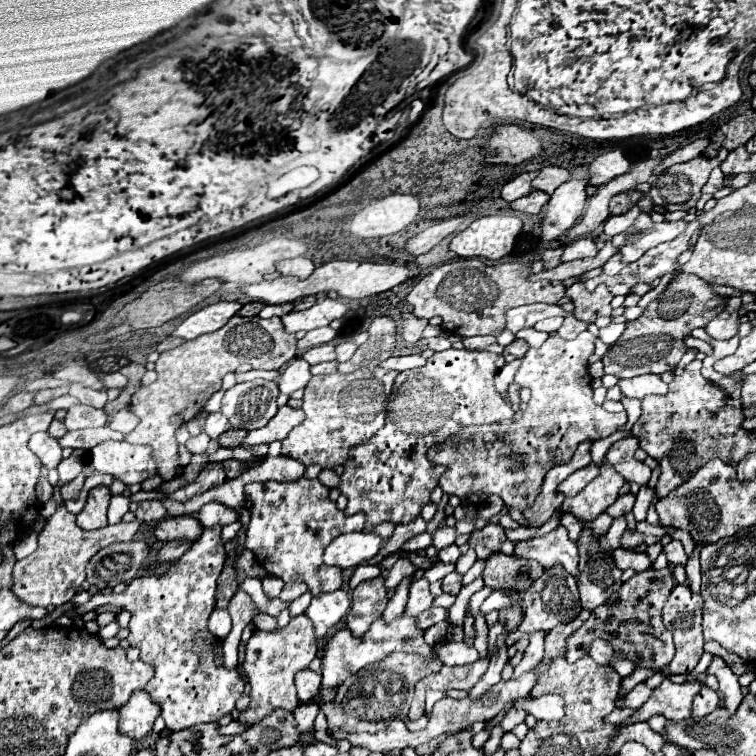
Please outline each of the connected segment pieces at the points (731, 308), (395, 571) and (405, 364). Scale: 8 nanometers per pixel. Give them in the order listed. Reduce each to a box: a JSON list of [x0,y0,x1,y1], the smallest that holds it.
[[707,298,741,340],[385,558,417,590],[381,354,427,372]]

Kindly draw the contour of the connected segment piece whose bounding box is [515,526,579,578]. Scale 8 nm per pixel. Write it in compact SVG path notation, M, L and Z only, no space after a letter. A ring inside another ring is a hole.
M559 526L553 532L517 542L515 556L525 556L531 560L537 560L543 568L551 568L555 564L561 564L571 576L579 578L579 550L569 540L567 528Z

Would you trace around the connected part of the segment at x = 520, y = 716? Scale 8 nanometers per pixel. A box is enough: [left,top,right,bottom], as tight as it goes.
[499,708,527,732]

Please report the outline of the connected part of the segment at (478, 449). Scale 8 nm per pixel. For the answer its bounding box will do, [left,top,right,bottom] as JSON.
[439,330,627,510]

